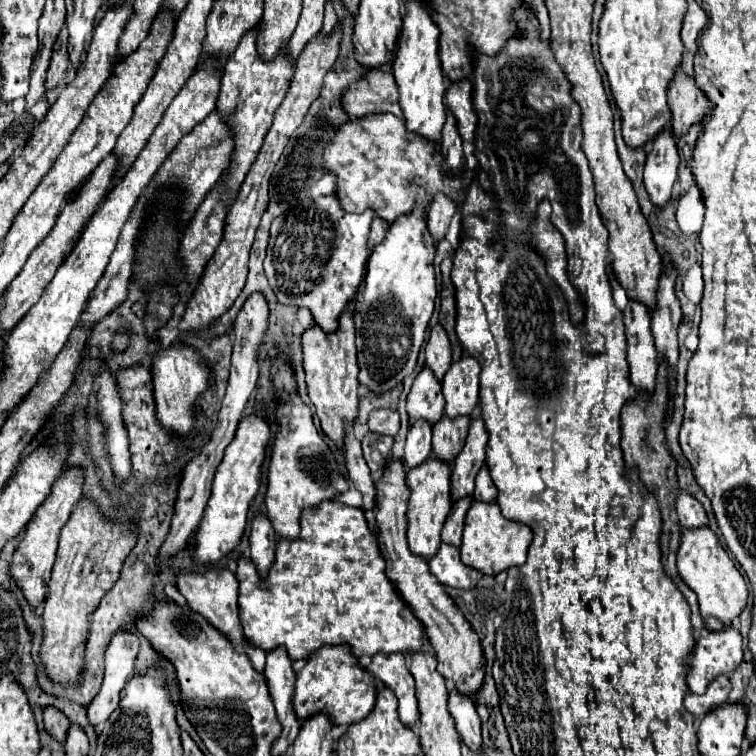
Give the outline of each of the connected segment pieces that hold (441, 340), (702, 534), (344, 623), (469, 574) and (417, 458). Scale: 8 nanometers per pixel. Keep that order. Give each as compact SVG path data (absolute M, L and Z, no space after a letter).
M436 325L430 331L430 339L424 349L424 355L426 355L426 367L436 375L438 381L442 381L444 373L448 371L448 365L452 365L450 343L448 343L448 335L442 329L442 325Z
M680 493L676 499L676 511L680 517L680 525L684 527L682 543L678 549L678 571L684 583L698 595L698 605L700 605L700 615L704 619L704 627L708 631L720 631L742 613L746 605L746 597L748 597L746 581L736 569L734 561L724 551L718 537L706 527L708 517L700 501L690 497L688 493Z
M322 501L316 509L304 509L304 517L300 517L300 537L296 537L296 541L278 539L276 557L266 577L258 575L250 559L238 559L238 617L244 639L266 653L284 645L292 661L306 659L324 645L348 645L354 657L420 651L424 627L400 599L390 579L386 579L384 567L386 563L376 537L360 507L350 507L340 501Z
M440 545L436 557L428 561L432 575L438 579L440 585L448 585L454 589L472 589L478 583L478 571L466 567L460 561L460 551L452 545Z
M414 421L412 429L408 431L406 439L406 451L404 451L404 461L410 469L422 465L432 451L432 427L426 421Z

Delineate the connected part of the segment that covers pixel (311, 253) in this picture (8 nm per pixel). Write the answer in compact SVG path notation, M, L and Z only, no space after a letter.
M334 193L312 201L312 207L306 211L300 207L276 217L270 229L264 273L278 303L308 309L324 333L334 333L342 311L354 301L356 289L364 279L368 249L382 243L386 231L388 223L374 217L374 211L364 211L362 215L342 211Z

